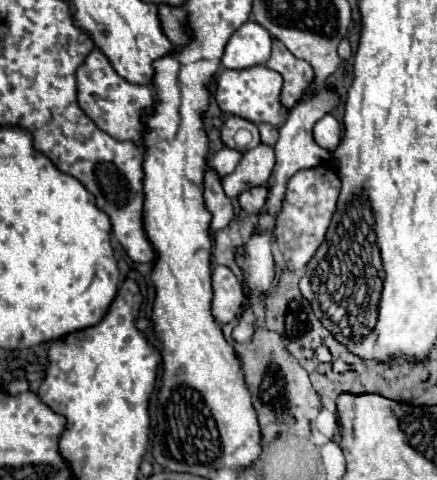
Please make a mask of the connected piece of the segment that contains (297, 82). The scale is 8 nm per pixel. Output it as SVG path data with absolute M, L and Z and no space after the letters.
M274 39L272 43L272 57L268 59L266 67L278 71L284 77L284 87L282 87L282 103L290 109L302 99L302 91L314 81L314 71L310 63L296 59L284 43Z

